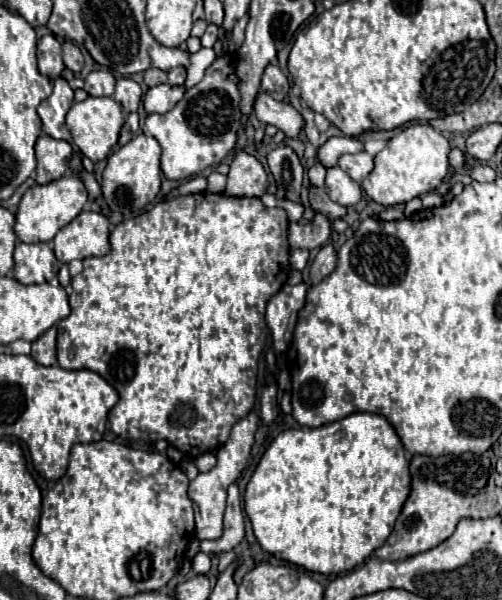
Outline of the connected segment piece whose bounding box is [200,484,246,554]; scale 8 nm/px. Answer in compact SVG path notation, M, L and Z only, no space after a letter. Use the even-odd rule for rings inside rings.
M230 484L228 506L224 512L224 534L218 540L204 540L200 548L206 554L230 552L240 546L244 536L246 536L246 530L244 530L244 514L242 514L242 504L240 504L240 490L236 484Z

